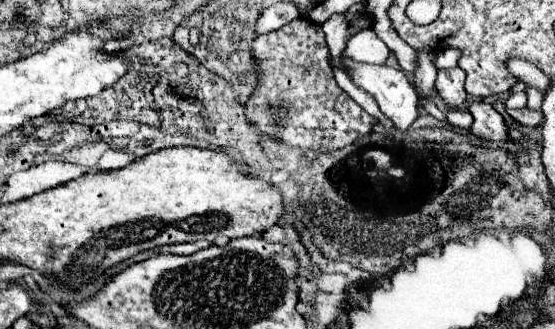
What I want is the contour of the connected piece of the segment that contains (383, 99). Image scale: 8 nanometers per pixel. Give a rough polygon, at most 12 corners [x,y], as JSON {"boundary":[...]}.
{"boundary":[[342,55],[350,79],[406,131],[418,93],[402,69]]}

